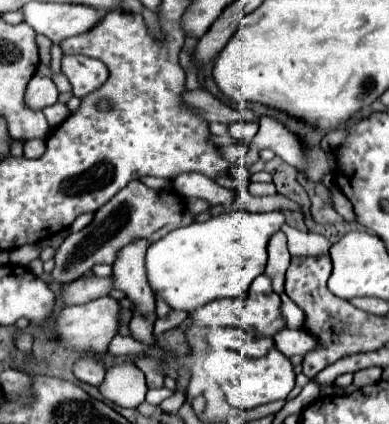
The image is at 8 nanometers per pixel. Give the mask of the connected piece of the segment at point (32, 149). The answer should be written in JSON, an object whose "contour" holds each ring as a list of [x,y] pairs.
{"contour":[[[27,140],[25,144],[27,158],[39,158],[43,152],[45,152],[45,140]]]}

